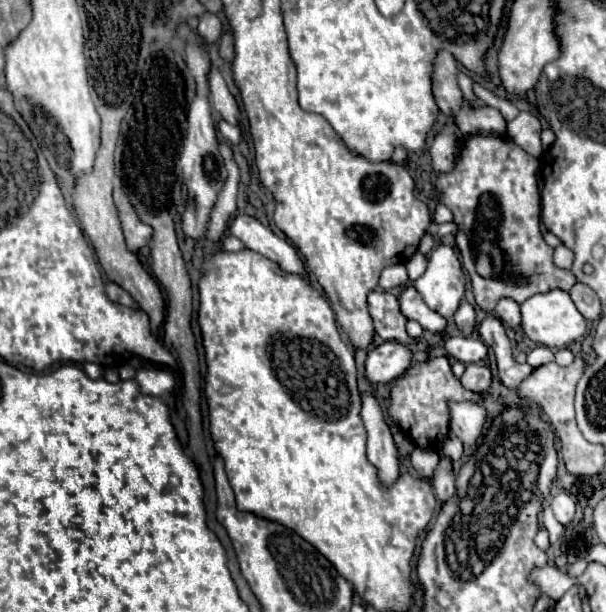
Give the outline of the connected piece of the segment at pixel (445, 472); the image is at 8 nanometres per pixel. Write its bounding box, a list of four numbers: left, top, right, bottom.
[433,456,455,504]

